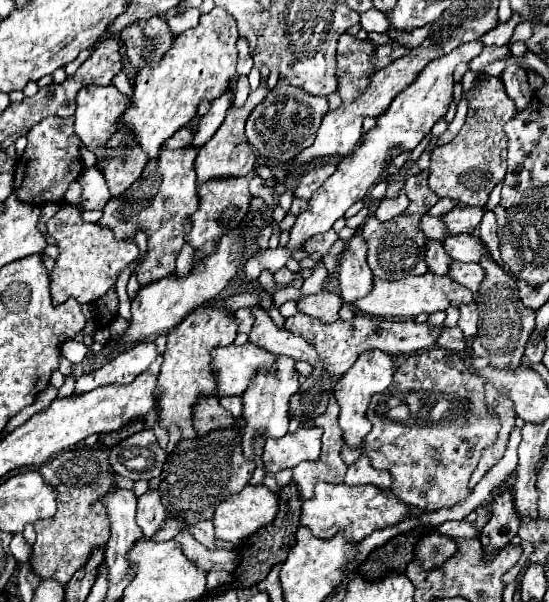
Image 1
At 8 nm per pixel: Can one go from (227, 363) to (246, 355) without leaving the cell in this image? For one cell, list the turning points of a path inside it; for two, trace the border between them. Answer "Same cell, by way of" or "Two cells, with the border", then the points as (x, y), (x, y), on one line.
Same cell, by way of (238, 364)

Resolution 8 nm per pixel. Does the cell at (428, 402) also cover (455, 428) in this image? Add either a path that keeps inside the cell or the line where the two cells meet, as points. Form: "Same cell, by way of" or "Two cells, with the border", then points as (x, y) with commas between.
Same cell, by way of (427, 419)

